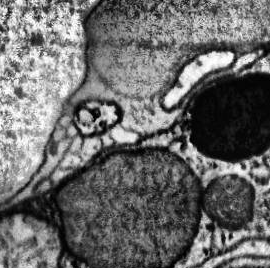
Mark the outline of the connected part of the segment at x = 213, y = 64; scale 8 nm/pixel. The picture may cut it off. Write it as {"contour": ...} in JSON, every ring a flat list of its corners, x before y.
{"contour":[[209,49,199,53,195,59,183,65,175,85,163,95,163,107,165,109,177,107,201,79,205,79,215,71,231,67,235,59,237,59,237,53,233,49]]}

